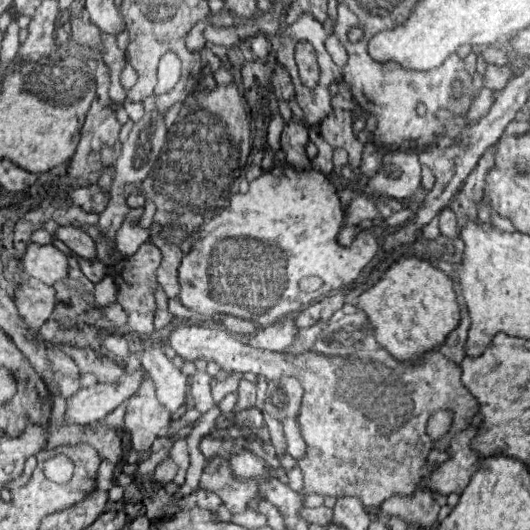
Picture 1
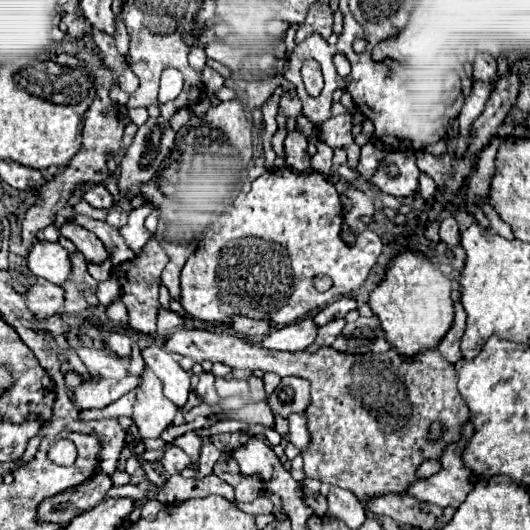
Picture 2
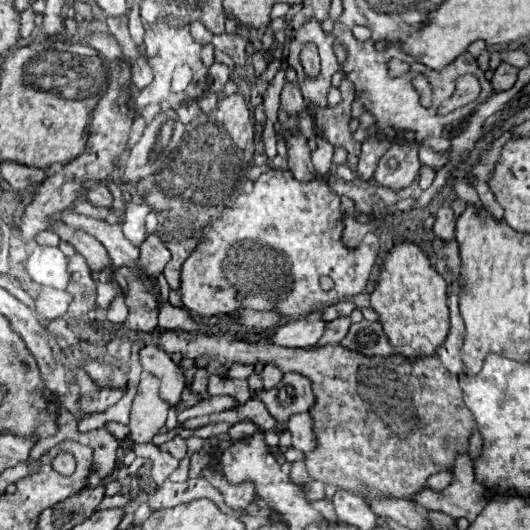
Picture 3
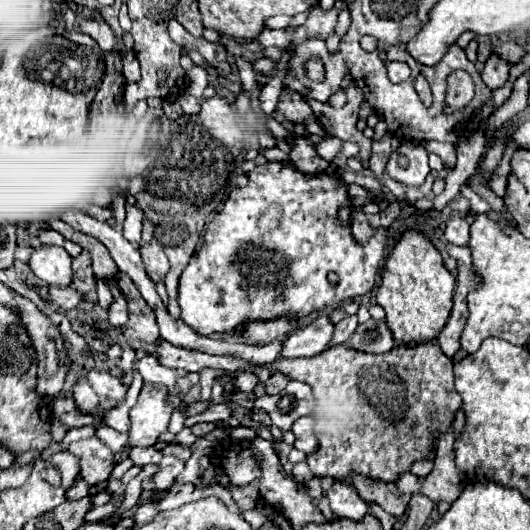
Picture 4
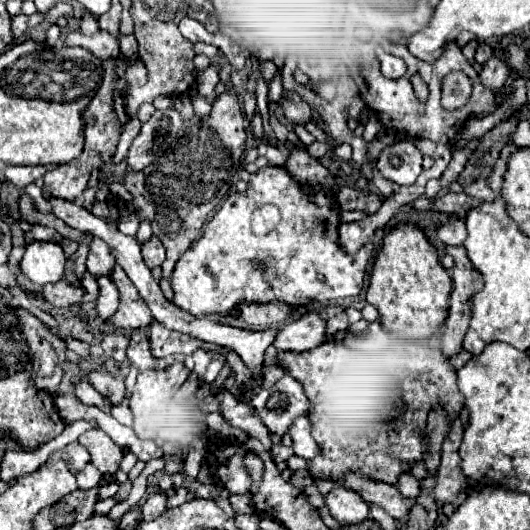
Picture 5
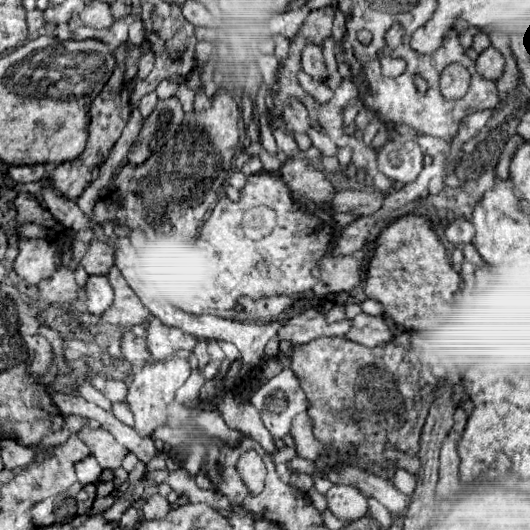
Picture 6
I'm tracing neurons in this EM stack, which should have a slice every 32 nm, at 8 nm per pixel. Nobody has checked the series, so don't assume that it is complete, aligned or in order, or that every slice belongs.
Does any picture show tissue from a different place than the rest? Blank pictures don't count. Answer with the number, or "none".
none

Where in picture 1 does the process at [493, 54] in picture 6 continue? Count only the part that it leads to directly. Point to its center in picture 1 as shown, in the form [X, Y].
[497, 77]

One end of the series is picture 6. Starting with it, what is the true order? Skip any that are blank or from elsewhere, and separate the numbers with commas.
6, 5, 4, 3, 2, 1

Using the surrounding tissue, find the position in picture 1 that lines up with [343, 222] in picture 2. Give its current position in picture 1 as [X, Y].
[341, 226]

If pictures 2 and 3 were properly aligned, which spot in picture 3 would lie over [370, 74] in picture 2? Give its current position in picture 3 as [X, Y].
[373, 64]

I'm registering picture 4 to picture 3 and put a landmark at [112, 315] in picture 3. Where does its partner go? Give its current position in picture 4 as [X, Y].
[115, 320]

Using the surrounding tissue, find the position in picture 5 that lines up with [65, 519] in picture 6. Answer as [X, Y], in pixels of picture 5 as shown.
[63, 528]

